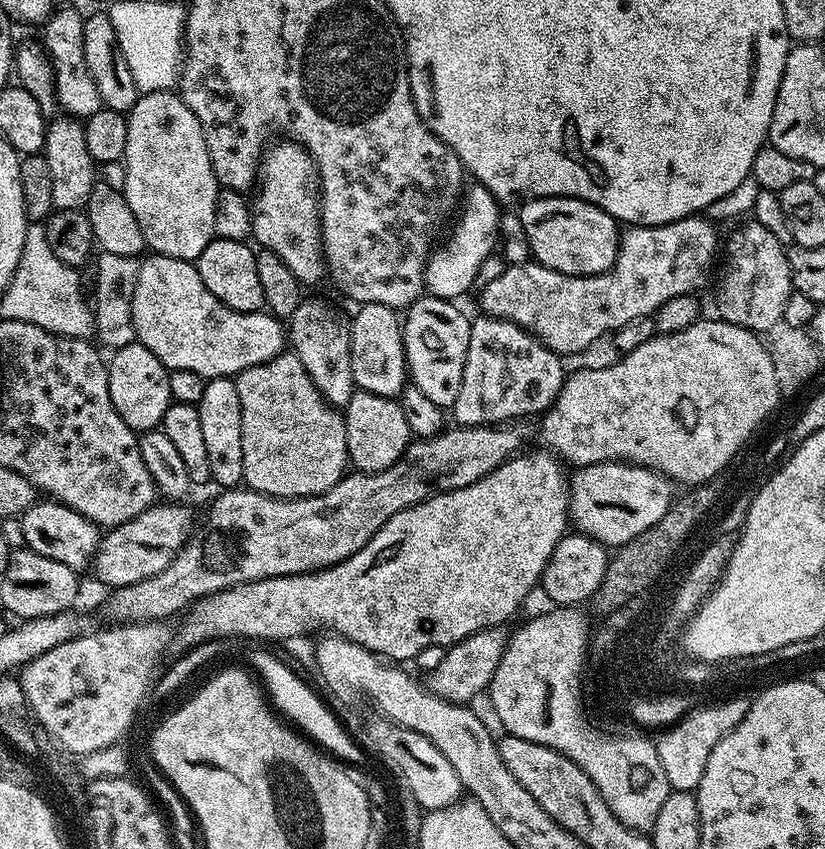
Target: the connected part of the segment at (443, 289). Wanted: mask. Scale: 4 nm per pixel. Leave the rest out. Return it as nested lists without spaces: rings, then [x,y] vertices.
[[[479,186],[467,189],[462,200],[462,211],[459,213],[460,221],[458,216],[452,237],[441,248],[439,245],[424,265],[424,286],[431,295],[442,300],[455,301],[456,296],[471,290],[480,267],[487,262],[488,255],[496,248],[496,235],[500,232],[500,208],[501,201],[496,200],[490,194],[490,190]]]

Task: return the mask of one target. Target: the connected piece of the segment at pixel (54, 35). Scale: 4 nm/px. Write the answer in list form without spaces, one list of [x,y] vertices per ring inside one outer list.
[[[61,6],[48,17],[43,28],[42,45],[52,64],[57,105],[61,109],[64,107],[68,111],[65,113],[72,118],[87,118],[98,114],[102,106],[98,86],[94,86],[94,78],[90,78],[90,70],[86,70],[86,62],[82,54],[82,30],[84,29],[82,12],[76,8]]]

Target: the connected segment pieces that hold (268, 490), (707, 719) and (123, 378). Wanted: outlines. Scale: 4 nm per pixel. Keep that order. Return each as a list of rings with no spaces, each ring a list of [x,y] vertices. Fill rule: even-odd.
[[[285,350],[270,362],[242,370],[234,379],[242,398],[242,470],[247,487],[268,496],[317,496],[346,475],[350,461],[344,417],[324,401],[295,352]]]
[[[736,696],[733,700],[720,700],[717,704],[705,703],[695,707],[681,717],[679,721],[665,727],[655,737],[654,743],[658,762],[662,762],[662,771],[666,773],[666,782],[674,792],[692,792],[702,778],[702,770],[706,770],[706,762],[710,762],[710,754],[714,754],[714,746],[742,722],[748,713],[749,701]]]
[[[139,342],[117,348],[111,356],[107,361],[110,402],[114,402],[118,418],[122,418],[122,422],[126,422],[126,426],[137,434],[159,429],[163,425],[166,410],[174,402],[170,394],[169,369]]]

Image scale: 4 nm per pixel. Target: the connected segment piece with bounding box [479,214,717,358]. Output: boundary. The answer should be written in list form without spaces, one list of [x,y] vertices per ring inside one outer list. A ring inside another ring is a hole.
[[[697,214],[687,216],[678,222],[670,222],[662,226],[642,226],[634,224],[625,227],[620,233],[620,249],[616,255],[614,266],[608,272],[603,272],[597,276],[571,276],[570,274],[562,274],[558,270],[550,270],[546,266],[529,262],[529,264],[512,264],[505,270],[501,276],[496,276],[484,289],[480,292],[480,309],[479,311],[485,316],[493,316],[494,318],[502,318],[514,322],[519,328],[525,328],[531,336],[537,336],[544,345],[550,350],[554,350],[561,358],[569,358],[575,352],[584,352],[591,346],[595,340],[600,340],[604,335],[615,334],[621,328],[628,324],[634,323],[641,318],[651,317],[658,310],[658,306],[662,306],[662,302],[670,302],[670,298],[678,298],[679,296],[690,296],[699,293],[699,288],[704,288],[708,284],[708,275],[712,272],[712,263],[716,260],[716,228],[717,225],[711,219],[705,218],[703,215]]]

